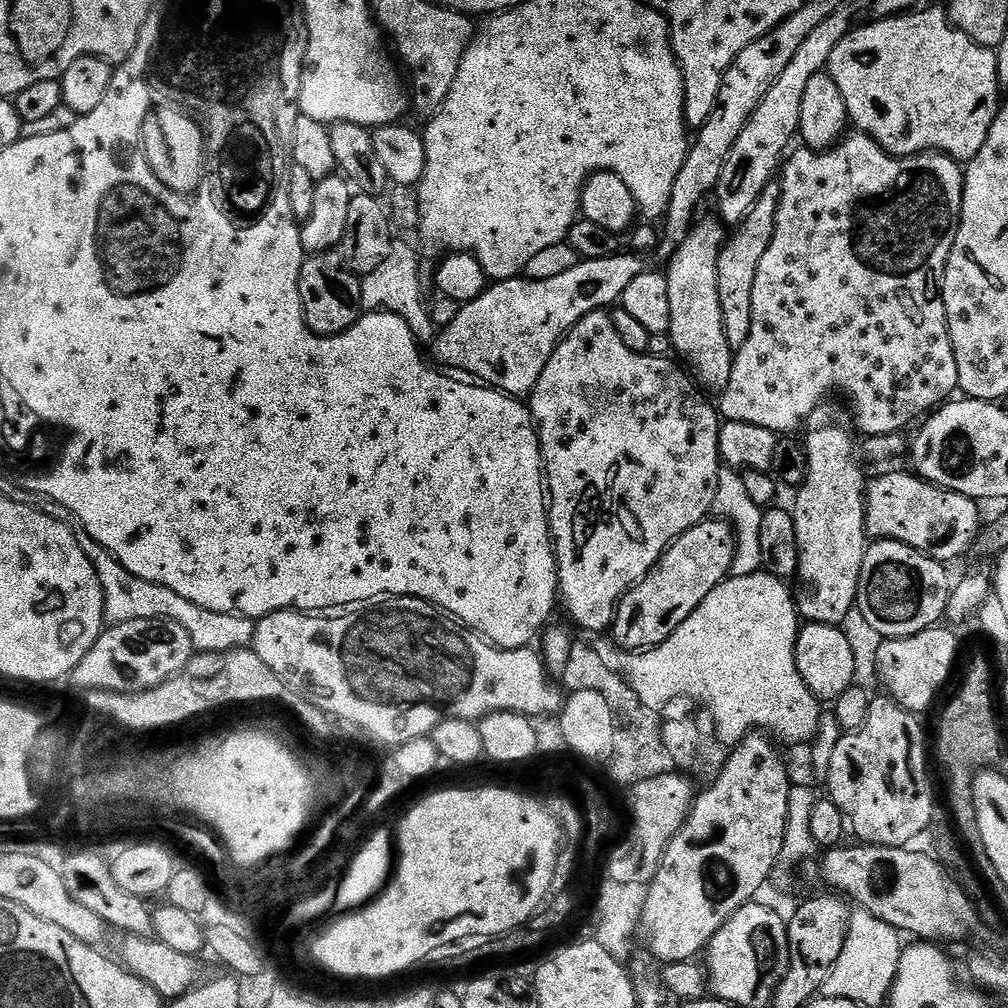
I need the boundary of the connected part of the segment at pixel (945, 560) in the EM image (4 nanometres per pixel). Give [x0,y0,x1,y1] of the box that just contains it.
[864,471,980,566]

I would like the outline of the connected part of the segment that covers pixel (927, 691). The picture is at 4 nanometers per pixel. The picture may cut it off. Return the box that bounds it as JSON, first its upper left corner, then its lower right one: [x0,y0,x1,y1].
[876,626,956,714]

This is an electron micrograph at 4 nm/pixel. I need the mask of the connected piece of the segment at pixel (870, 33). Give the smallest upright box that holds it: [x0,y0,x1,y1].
[826,6,1002,162]

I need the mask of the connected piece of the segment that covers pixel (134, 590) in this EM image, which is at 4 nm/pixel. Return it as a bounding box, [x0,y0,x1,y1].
[76,530,256,653]

